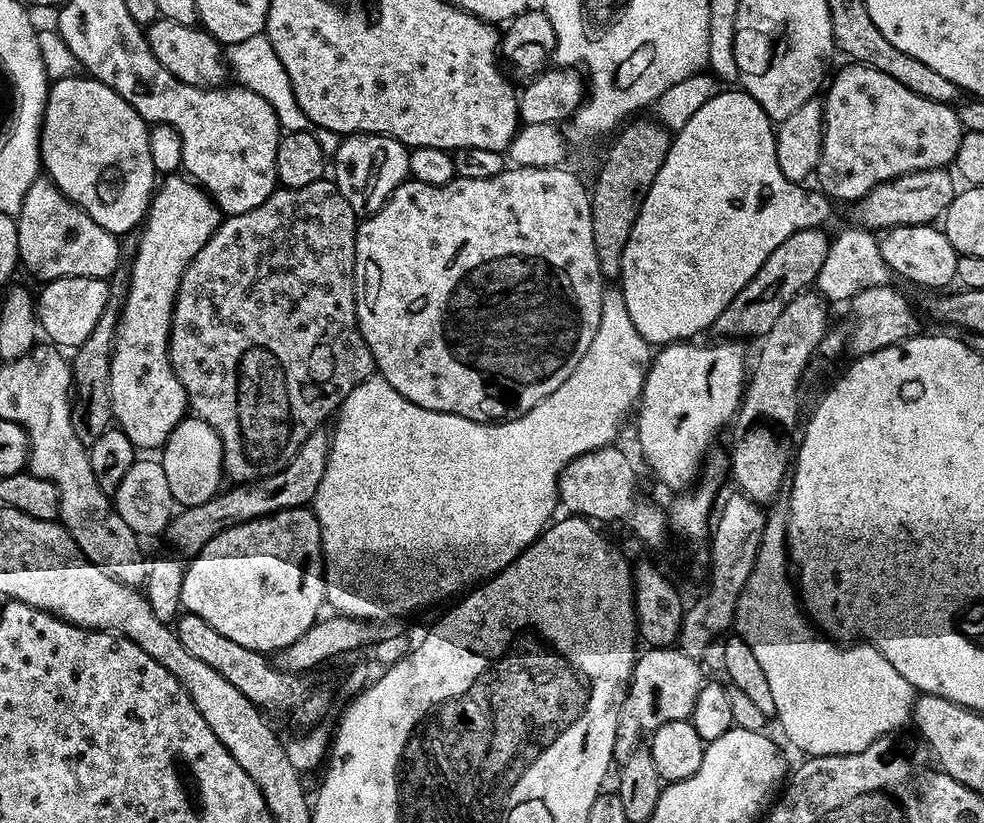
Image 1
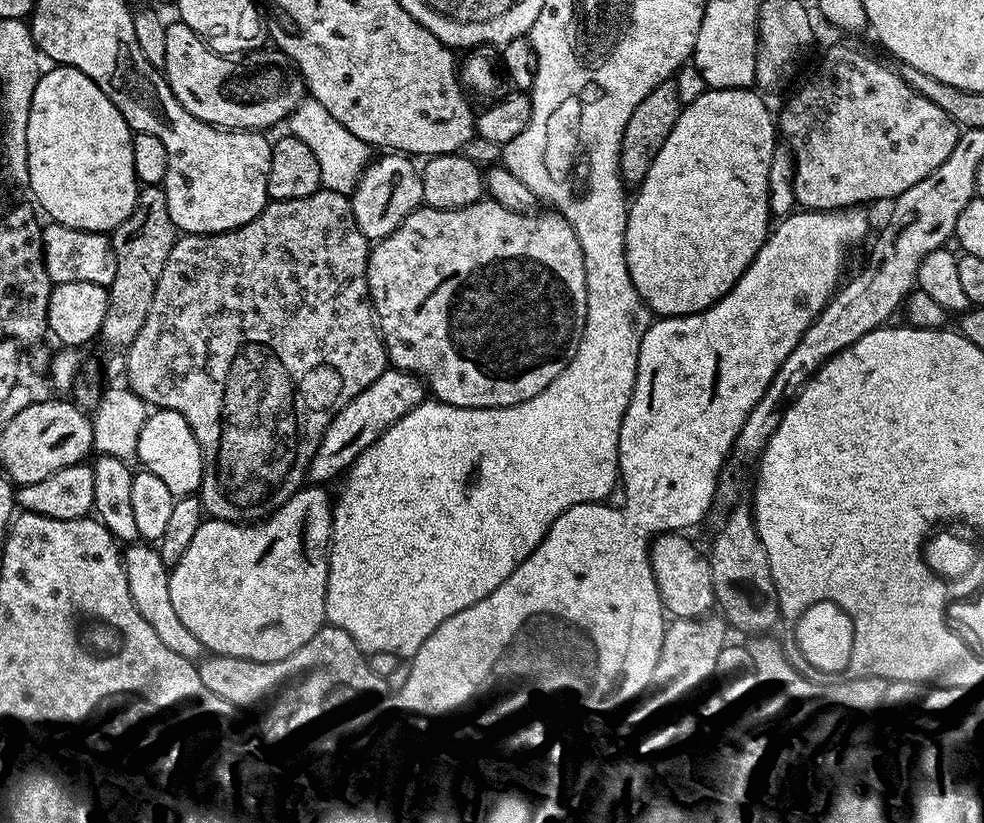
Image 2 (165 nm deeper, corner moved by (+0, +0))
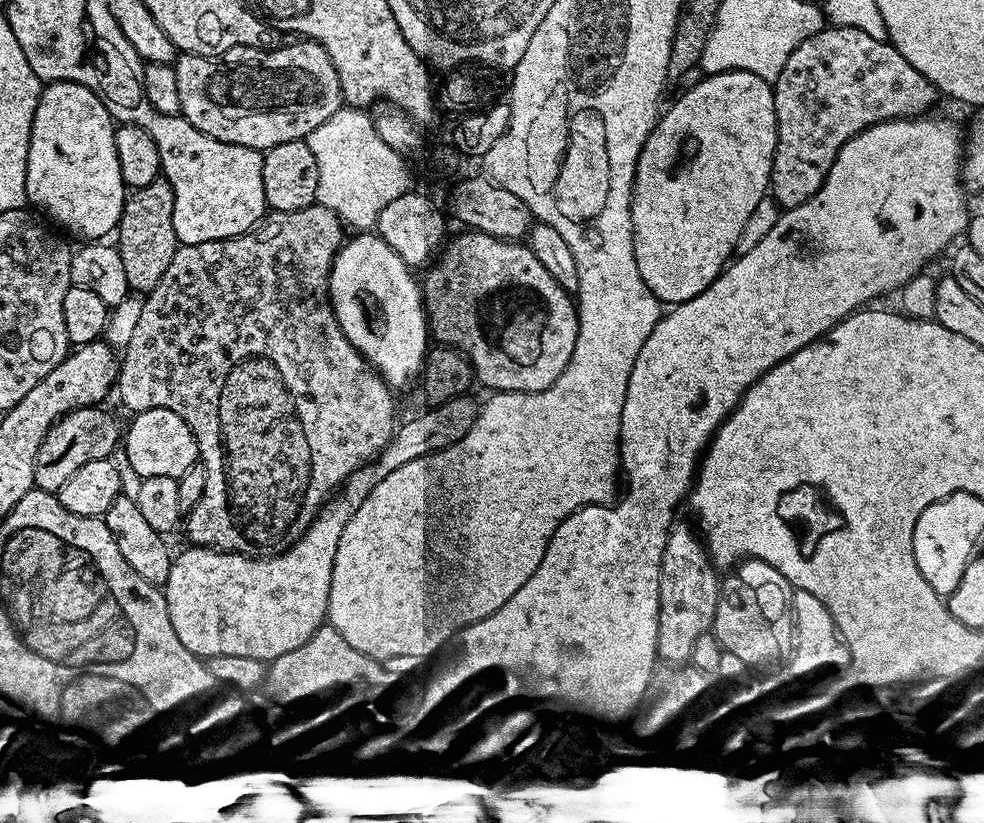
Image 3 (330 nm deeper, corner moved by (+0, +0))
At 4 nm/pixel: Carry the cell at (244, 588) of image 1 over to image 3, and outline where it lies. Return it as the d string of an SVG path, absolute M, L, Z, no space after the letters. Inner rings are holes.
M468 394L455 396L441 404L425 407L425 412L410 417L405 424L403 421L392 433L392 441L374 460L346 477L344 483L320 507L320 513L310 522L308 529L277 556L243 556L237 552L219 552L216 548L199 546L188 546L185 552L177 551L162 591L170 610L174 634L182 638L182 646L201 658L235 654L238 658L258 658L265 662L282 658L282 654L290 654L290 650L298 650L298 646L302 646L302 642L309 640L325 623L338 538L342 538L342 530L346 530L346 522L350 522L354 510L358 510L358 506L366 502L366 494L370 494L370 490L374 490L374 486L378 486L386 474L398 470L398 466L406 466L406 462L414 462L414 458L429 456L454 446L454 442L462 442L462 438L466 438L470 432L470 426L474 426L478 411L477 401L472 401L470 397Z

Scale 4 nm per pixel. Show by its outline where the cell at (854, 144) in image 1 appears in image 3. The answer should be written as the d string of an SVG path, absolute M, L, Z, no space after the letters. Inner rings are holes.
M831 26L814 34L814 38L806 38L806 42L802 42L802 46L798 46L798 50L786 58L786 66L782 66L782 74L778 74L772 93L776 115L776 149L770 195L784 210L802 206L802 202L818 191L822 182L826 182L826 174L830 174L830 166L834 166L834 158L838 158L838 150L842 150L850 138L887 120L923 116L938 99L936 87L918 74L918 70L914 70L914 66L902 58L891 42L870 38L870 34L862 34L862 30Z

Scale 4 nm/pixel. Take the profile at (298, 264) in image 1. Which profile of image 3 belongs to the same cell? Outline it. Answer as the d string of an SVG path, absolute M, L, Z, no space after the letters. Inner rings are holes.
M314 203L309 208L293 212L272 212L265 215L252 231L240 236L214 242L180 244L158 286L143 297L138 326L128 345L122 349L122 359L118 364L118 392L120 388L120 400L129 408L129 413L159 408L174 410L174 414L178 414L178 418L182 418L194 434L198 460L206 470L206 490L202 490L202 498L198 498L196 505L187 512L182 524L193 545L216 548L219 552L237 552L243 556L277 556L308 529L310 522L320 513L320 507L346 477L374 460L392 441L392 433L398 427L396 404L392 401L393 389L350 343L346 334L342 334L342 326L332 313L328 299L330 270L336 251L345 239L344 221L334 214L334 210L326 210L326 206L321 204Z

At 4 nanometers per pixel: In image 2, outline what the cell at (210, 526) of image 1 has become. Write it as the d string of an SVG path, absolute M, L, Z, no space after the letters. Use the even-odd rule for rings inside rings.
M385 368L378 379L370 382L370 386L362 390L362 394L350 398L350 402L346 402L346 406L342 406L340 413L332 419L330 426L324 431L318 450L312 455L307 479L313 485L324 486L329 483L327 480L332 480L335 476L343 477L354 461L371 444L378 442L378 438L382 438L386 429L394 426L398 418L410 414L410 410L424 403L425 399L426 385L419 376L411 376L401 368Z

